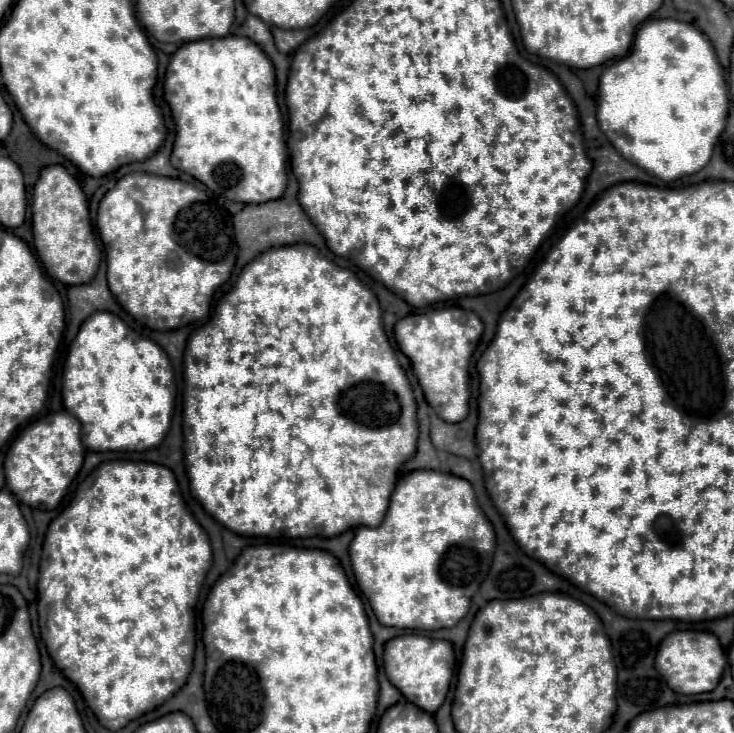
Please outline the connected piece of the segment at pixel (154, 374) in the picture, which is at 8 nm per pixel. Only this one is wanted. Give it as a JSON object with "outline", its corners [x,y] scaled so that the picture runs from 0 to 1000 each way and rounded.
{"outline":[[[134,424],[109,443],[90,487],[84,547],[90,561],[112,577],[112,607],[120,615],[199,615],[218,607],[232,583],[234,528],[237,512],[226,482],[204,462],[188,460],[163,432]]]}

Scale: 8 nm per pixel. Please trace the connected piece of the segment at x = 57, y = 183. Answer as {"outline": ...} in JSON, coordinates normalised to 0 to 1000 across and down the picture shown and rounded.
{"outline":[[[84,225],[60,228],[46,252],[44,318],[49,345],[68,378],[90,389],[112,389],[128,378],[136,359],[136,340],[125,318],[117,266],[106,247]]]}

